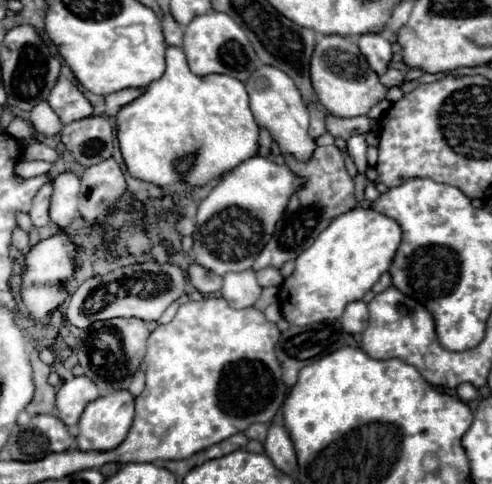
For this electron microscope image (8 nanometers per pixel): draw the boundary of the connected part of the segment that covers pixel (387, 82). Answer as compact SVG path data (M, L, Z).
M388 68L382 76L380 76L380 84L384 84L386 88L392 88L392 86L400 86L402 84L402 78L404 74L396 68Z

